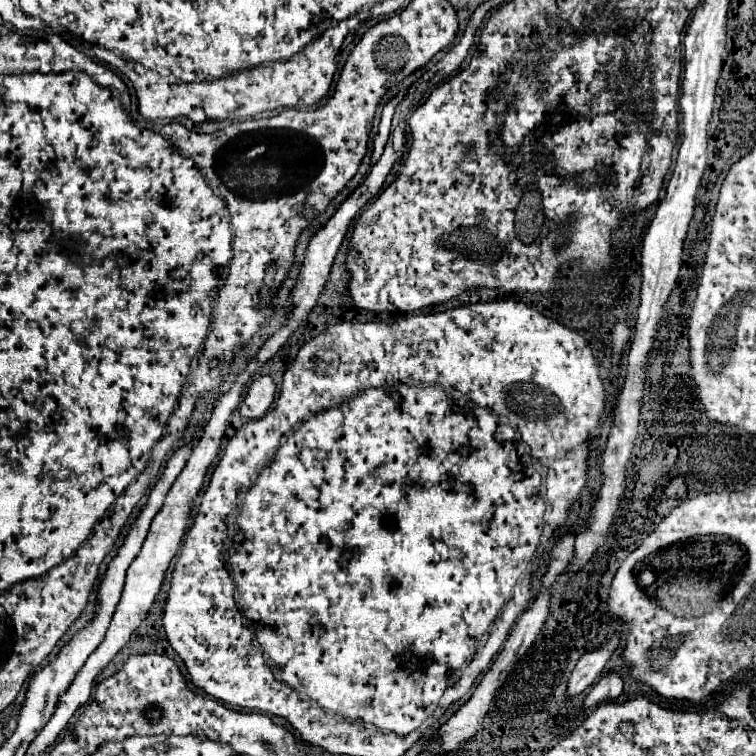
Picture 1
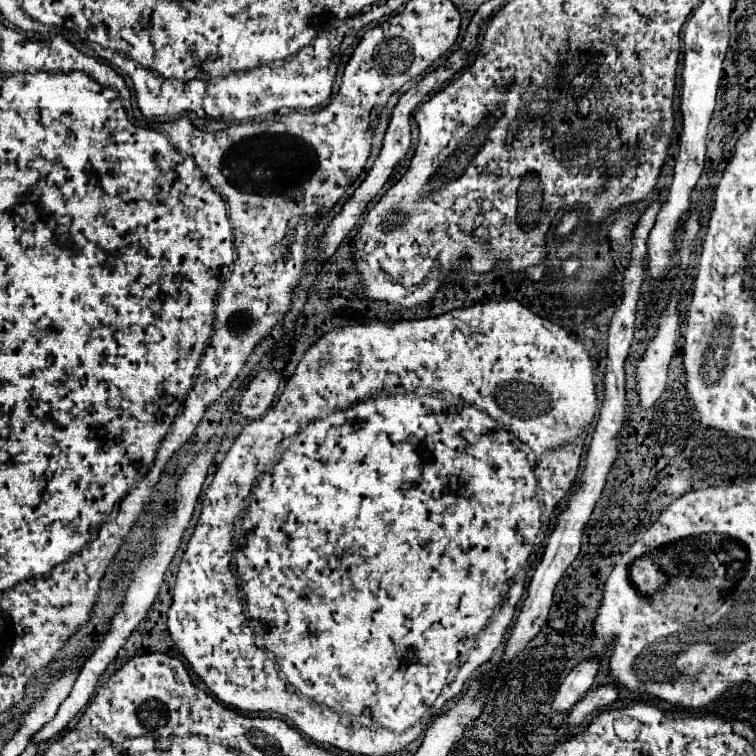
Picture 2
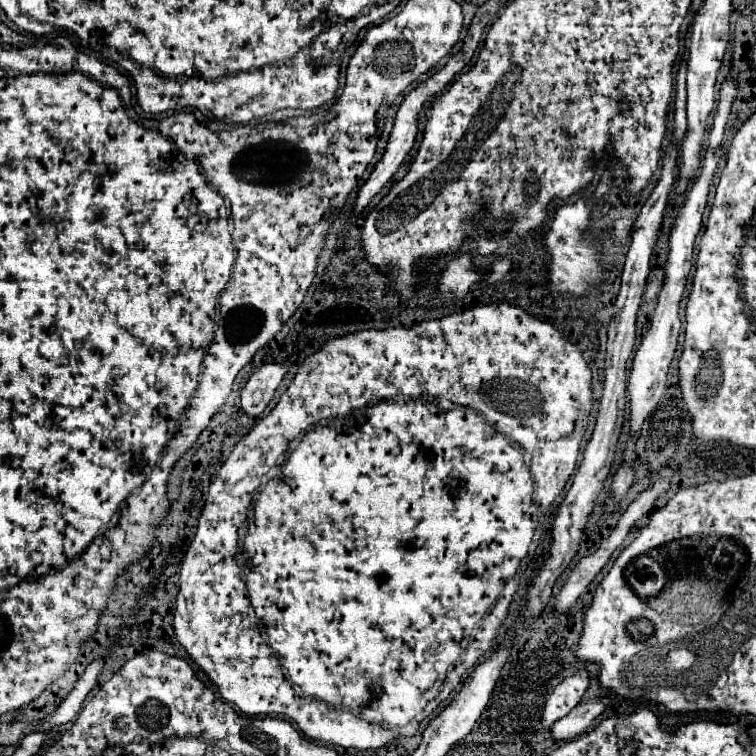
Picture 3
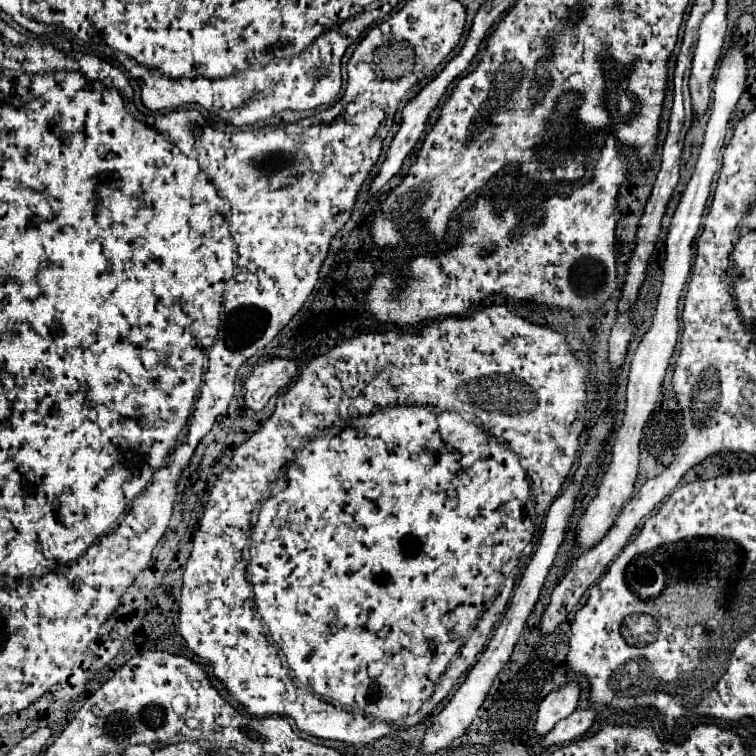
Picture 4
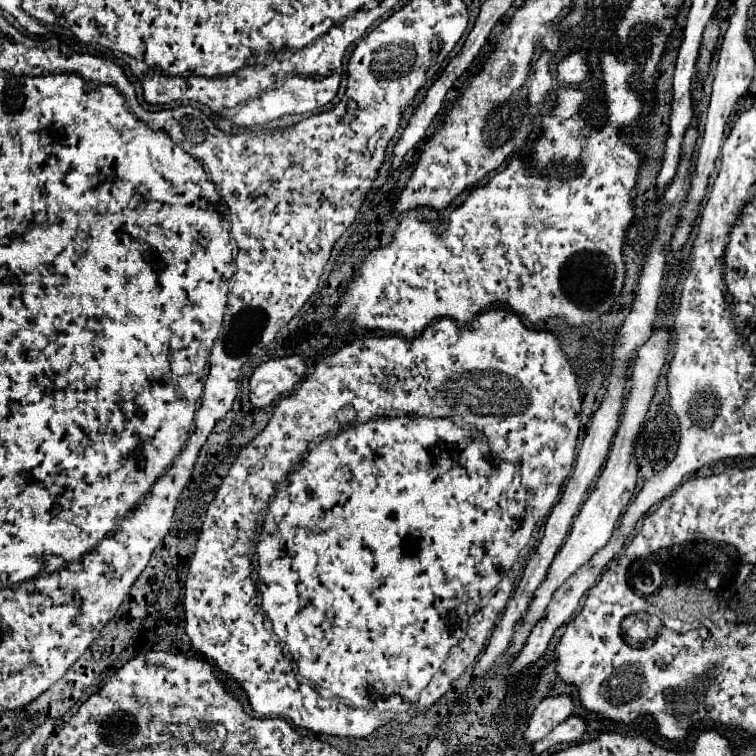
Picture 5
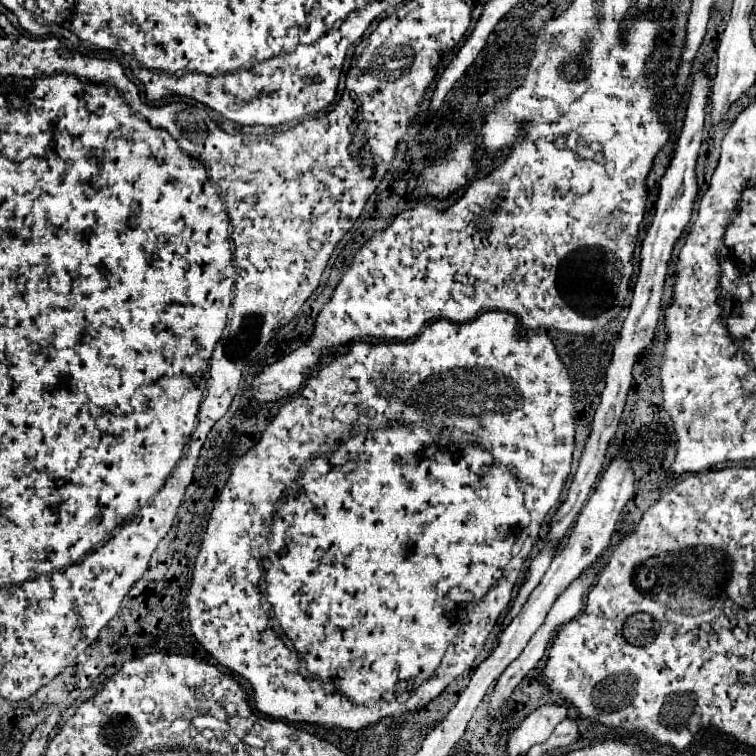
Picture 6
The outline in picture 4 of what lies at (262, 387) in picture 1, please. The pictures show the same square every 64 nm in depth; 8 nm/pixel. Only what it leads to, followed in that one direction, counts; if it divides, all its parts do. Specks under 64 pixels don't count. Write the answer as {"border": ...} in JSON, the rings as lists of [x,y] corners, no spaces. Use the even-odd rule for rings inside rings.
{"border":[[[274,358],[264,362],[262,366],[256,366],[244,384],[246,406],[254,412],[260,412],[268,404],[268,400],[280,388],[288,386],[296,376],[298,376],[298,368],[296,368],[296,362],[292,360]]]}

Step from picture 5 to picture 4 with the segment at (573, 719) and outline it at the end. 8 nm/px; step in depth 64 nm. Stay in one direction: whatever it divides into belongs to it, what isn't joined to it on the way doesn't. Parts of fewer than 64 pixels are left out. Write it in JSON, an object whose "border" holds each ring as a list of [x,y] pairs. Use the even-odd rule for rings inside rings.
{"border":[[[578,708],[574,710],[568,718],[560,720],[544,738],[542,738],[542,746],[552,746],[552,744],[558,744],[558,742],[572,742],[572,740],[578,740],[582,738],[588,728],[592,726],[596,718],[596,712],[592,708]]]}

